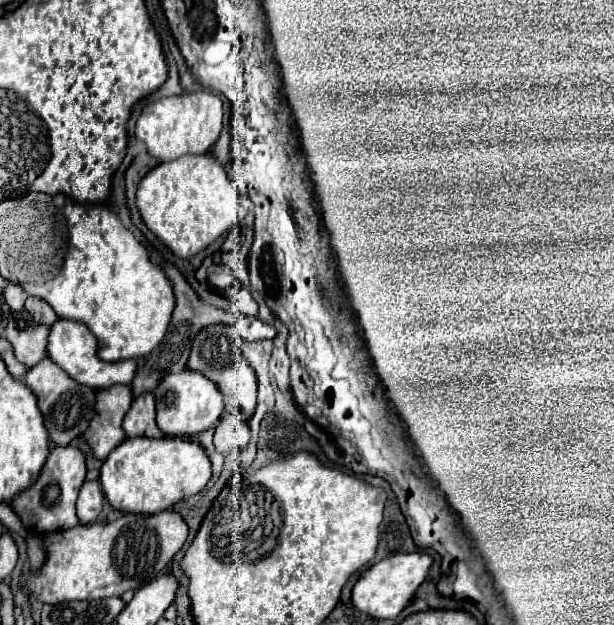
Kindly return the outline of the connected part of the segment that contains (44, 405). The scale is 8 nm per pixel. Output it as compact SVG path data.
M45 357L37 365L29 367L23 377L23 383L37 395L39 409L45 417L45 427L55 445L69 445L73 439L77 439L81 435L81 431L85 431L89 419L93 417L95 389L73 381L49 357Z

